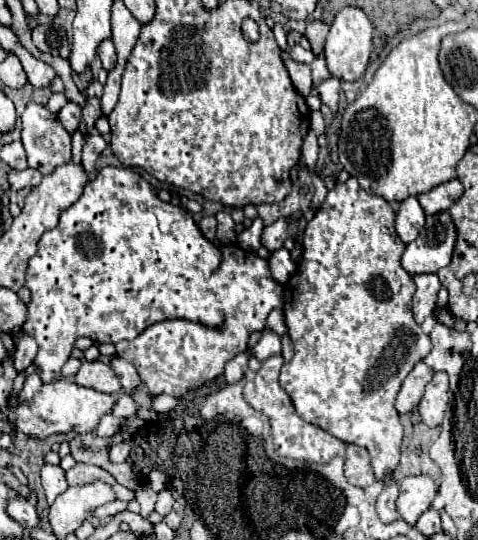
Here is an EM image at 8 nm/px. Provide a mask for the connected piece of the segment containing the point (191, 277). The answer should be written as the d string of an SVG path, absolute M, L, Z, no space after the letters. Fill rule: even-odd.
M105 166L85 186L81 198L59 216L57 228L41 236L37 256L33 256L27 266L25 286L31 290L31 302L27 306L29 314L23 330L39 344L35 364L39 366L43 382L61 378L61 368L79 336L117 344L119 340L135 340L145 328L163 320L185 318L205 326L219 326L223 322L223 308L205 284L213 268L219 266L219 248L203 238L191 214L171 222L169 234L163 234L153 212L153 208L161 206L165 204L141 174L131 168Z

